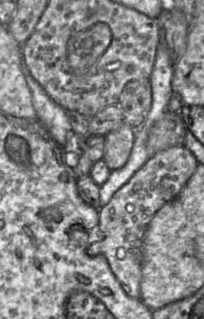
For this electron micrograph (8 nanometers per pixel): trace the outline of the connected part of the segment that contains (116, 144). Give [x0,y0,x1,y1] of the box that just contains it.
[103,122,135,171]

